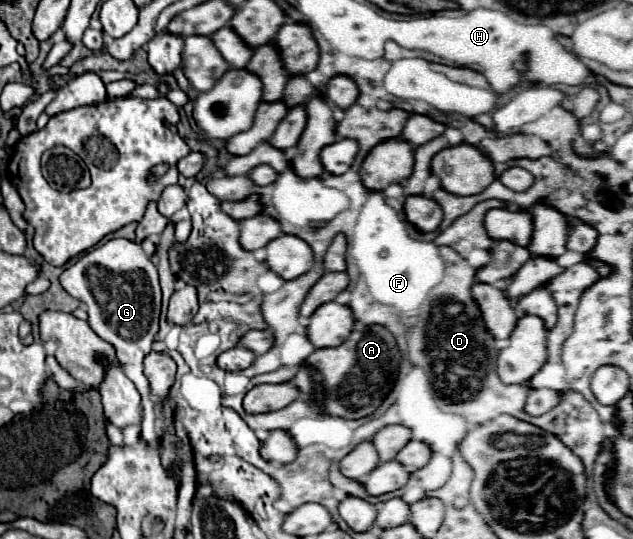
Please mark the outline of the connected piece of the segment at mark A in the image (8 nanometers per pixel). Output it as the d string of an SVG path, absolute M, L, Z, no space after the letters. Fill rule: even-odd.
M368 326L354 330L346 342L336 348L314 350L292 378L294 386L308 396L308 406L316 414L332 414L340 418L370 416L390 394L400 364L400 348L392 332L384 326Z

